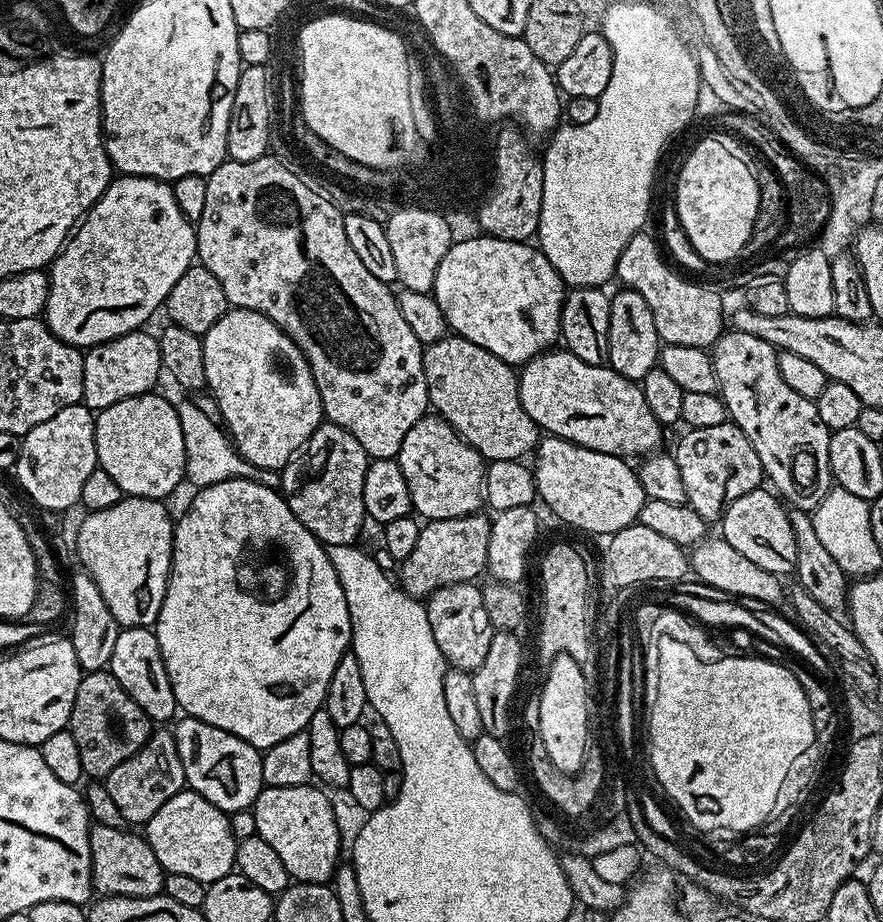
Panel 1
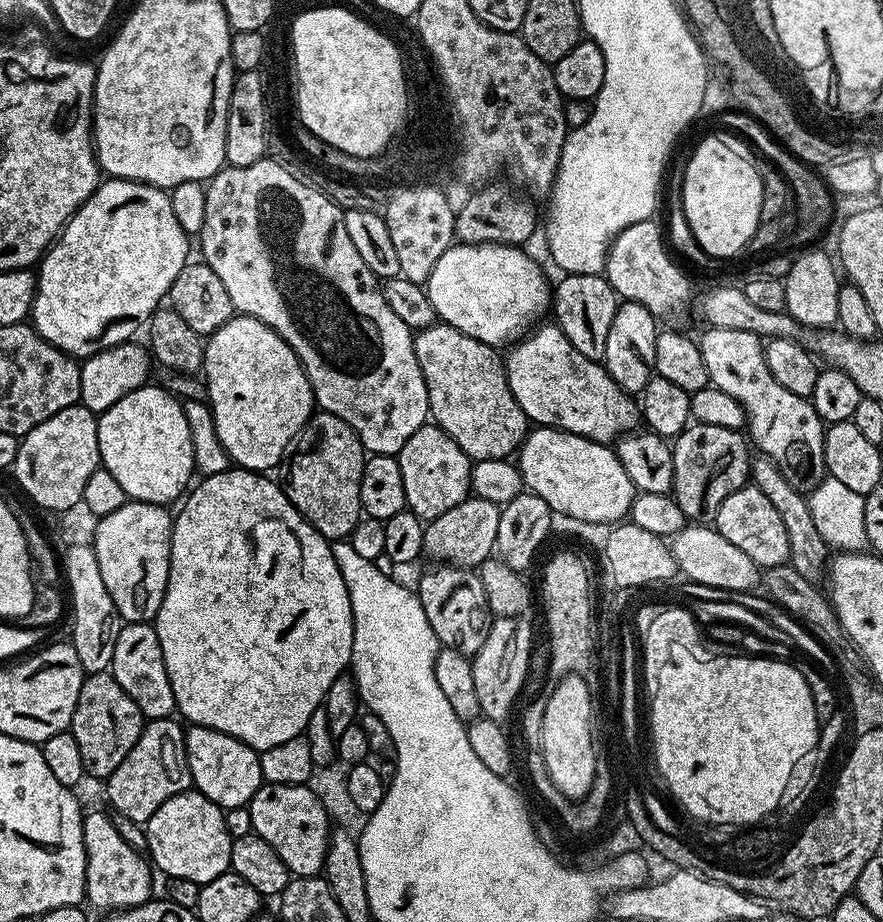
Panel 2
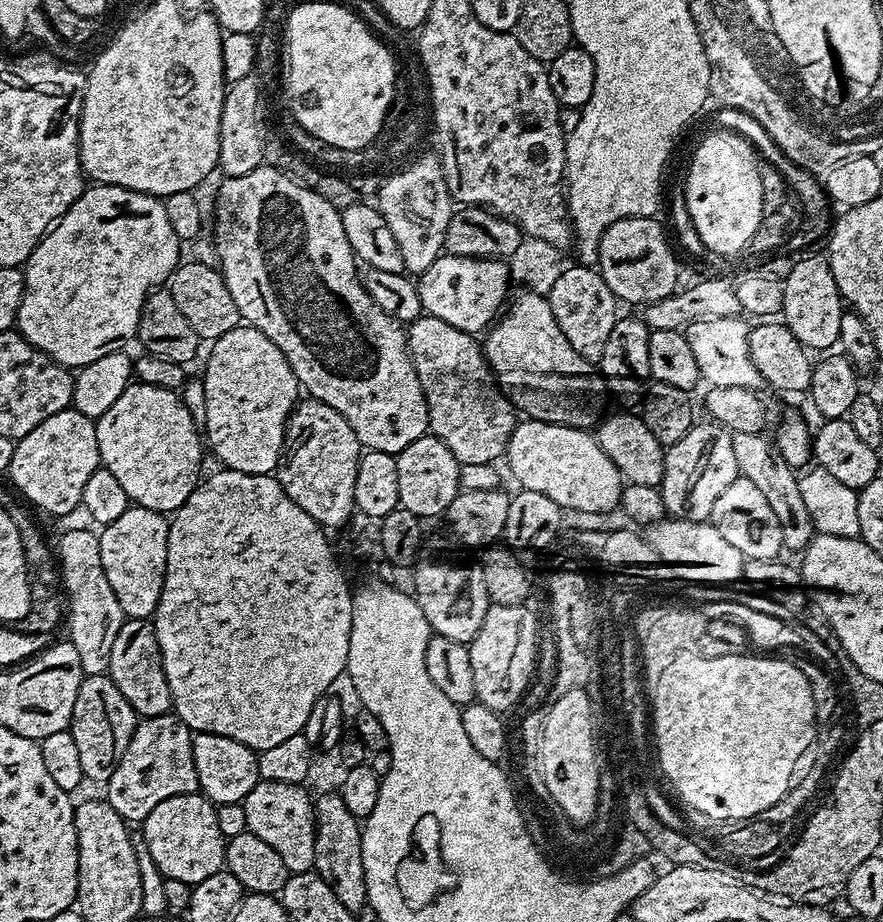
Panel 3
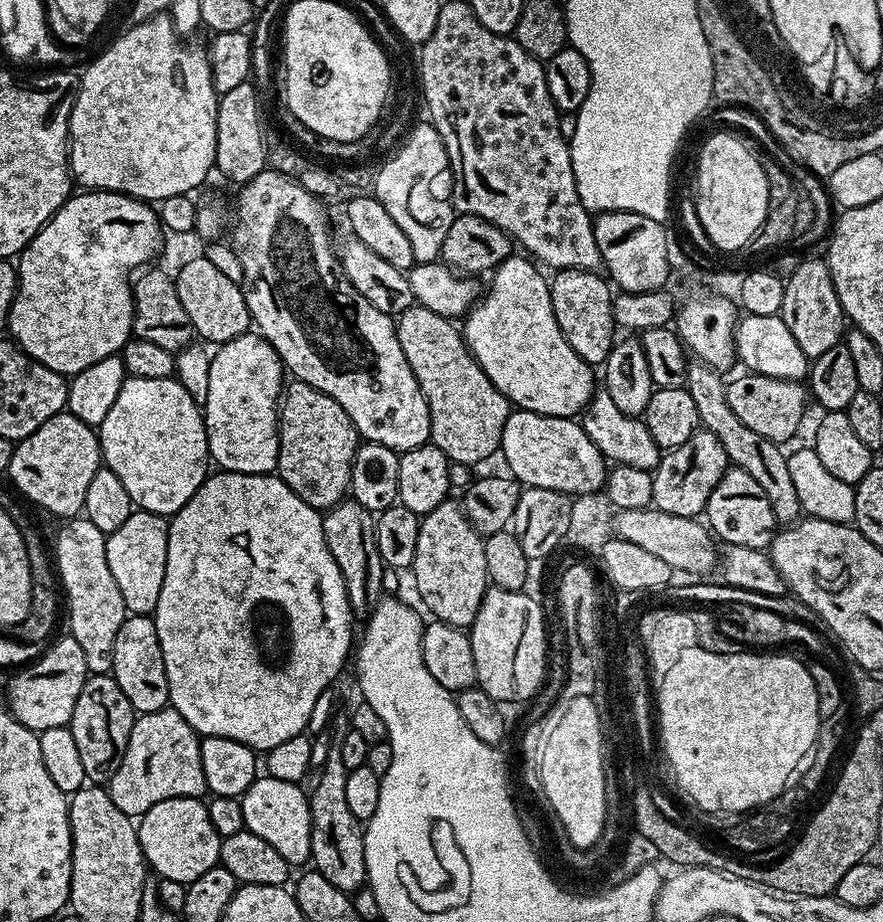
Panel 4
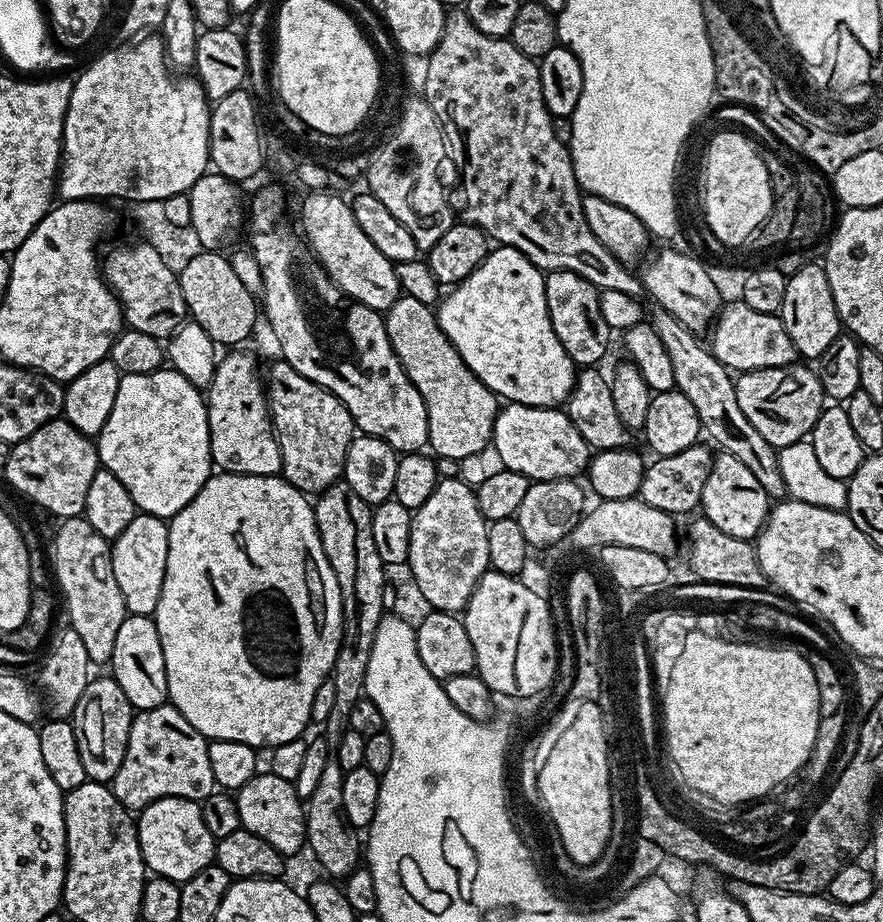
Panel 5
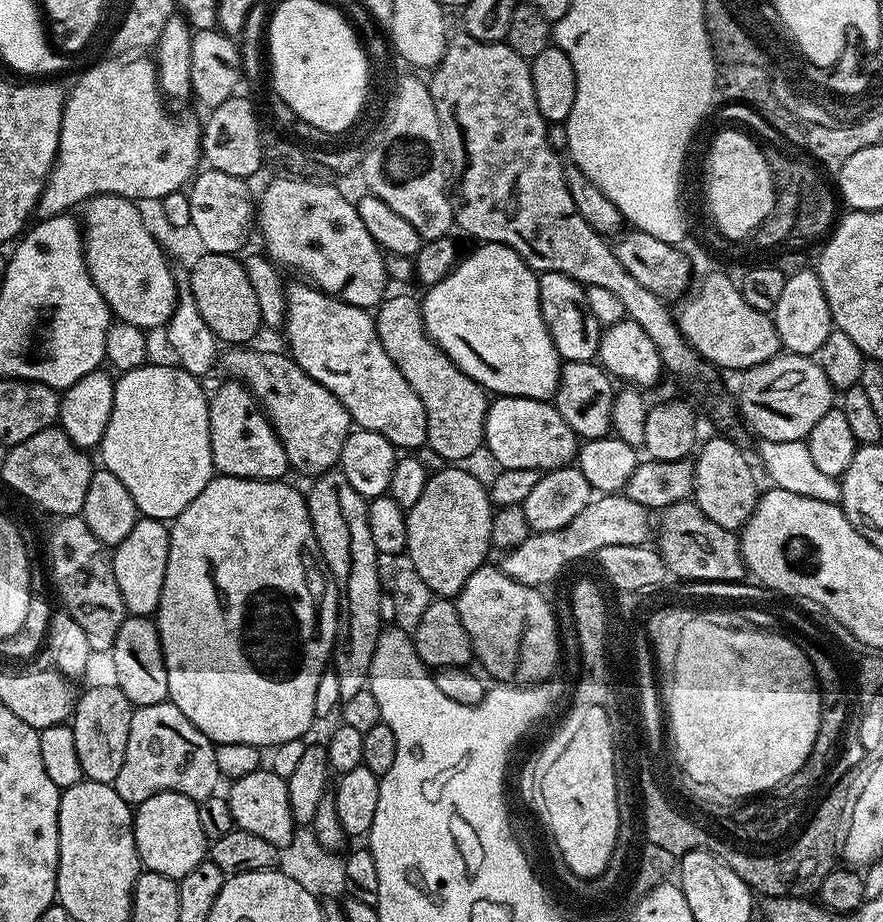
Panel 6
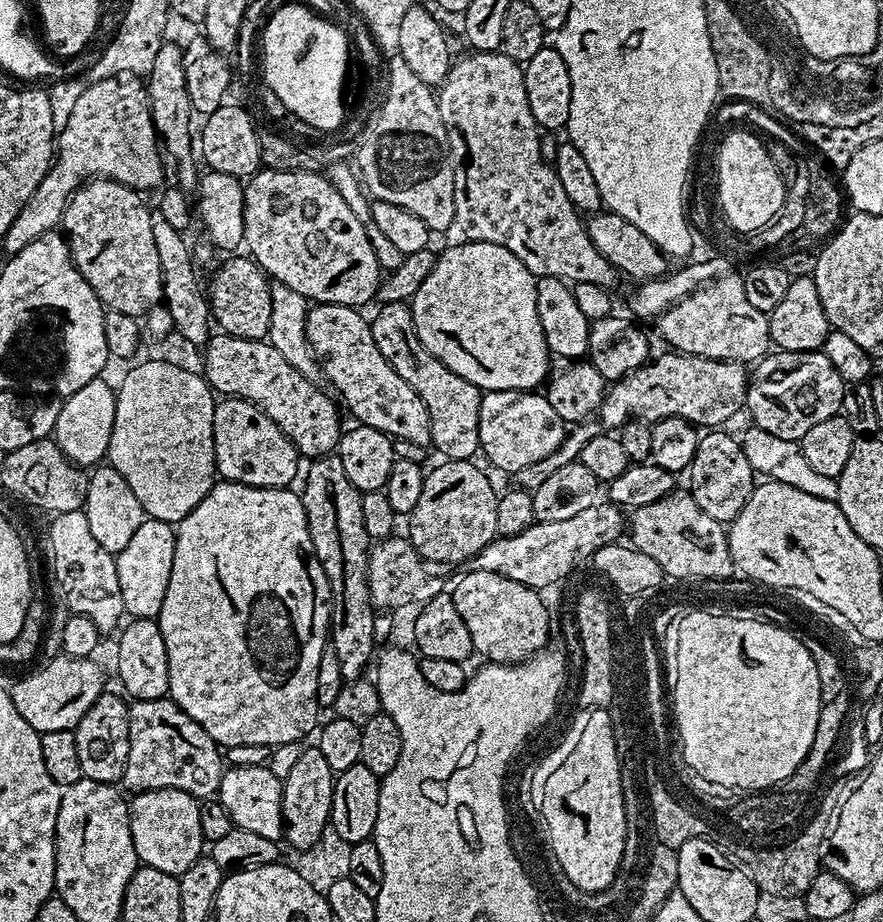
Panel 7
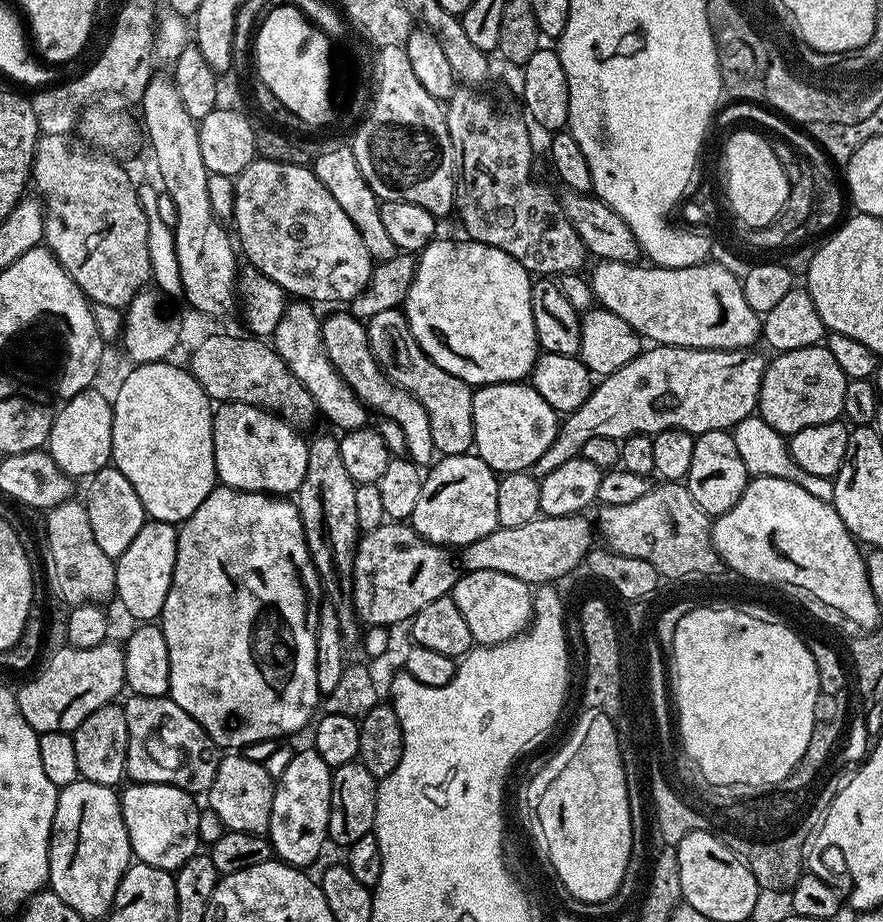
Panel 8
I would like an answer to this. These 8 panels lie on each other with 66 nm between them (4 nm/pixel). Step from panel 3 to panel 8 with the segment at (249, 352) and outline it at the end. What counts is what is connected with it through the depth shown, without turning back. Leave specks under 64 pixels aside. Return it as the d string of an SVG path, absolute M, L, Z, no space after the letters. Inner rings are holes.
M221 403L212 414L217 481L225 488L237 488L243 492L267 492L270 496L285 498L296 494L306 477L309 443L296 432L299 431L275 412L267 412L253 404Z

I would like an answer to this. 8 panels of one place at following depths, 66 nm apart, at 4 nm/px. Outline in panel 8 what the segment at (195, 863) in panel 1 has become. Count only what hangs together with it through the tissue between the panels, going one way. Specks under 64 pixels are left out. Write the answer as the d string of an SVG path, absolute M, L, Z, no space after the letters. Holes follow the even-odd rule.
M138 784L127 785L125 792L119 793L122 806L122 818L126 822L126 834L130 834L132 855L139 863L165 868L175 873L190 857L201 851L202 843L198 834L198 820L201 809L196 806L197 797L191 792L184 792L178 786L169 784Z

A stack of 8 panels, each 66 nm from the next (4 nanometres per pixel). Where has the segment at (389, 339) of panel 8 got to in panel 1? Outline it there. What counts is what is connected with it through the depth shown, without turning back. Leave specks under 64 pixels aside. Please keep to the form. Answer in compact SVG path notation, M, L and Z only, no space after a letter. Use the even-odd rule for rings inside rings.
M449 334L424 350L428 402L485 461L524 460L535 453L542 430L526 414L520 401L520 382L515 367L502 358L474 346L466 338Z

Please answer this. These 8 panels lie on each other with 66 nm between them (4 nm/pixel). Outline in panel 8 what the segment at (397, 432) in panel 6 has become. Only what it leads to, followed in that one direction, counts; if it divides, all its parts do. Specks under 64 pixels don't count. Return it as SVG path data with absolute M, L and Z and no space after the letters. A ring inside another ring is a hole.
M351 311L336 312L333 316L323 317L320 324L320 333L328 351L328 357L342 374L343 380L354 390L354 394L364 404L365 409L381 412L379 415L386 420L398 422L402 426L402 434L406 434L408 443L408 456L421 466L433 463L436 447L434 438L430 434L430 418L412 393L400 388L380 368L379 362L374 358L368 341L368 330L363 320L357 320Z

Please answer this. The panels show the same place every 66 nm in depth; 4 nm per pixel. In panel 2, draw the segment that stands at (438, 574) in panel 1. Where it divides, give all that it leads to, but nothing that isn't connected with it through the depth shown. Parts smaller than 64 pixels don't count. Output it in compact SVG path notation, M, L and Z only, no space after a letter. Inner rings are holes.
M469 495L468 499L458 502L458 506L454 506L451 510L446 510L446 514L438 514L438 518L427 521L424 529L424 552L430 559L436 560L432 562L439 562L444 566L455 566L457 568L467 568L469 570L479 569L482 562L486 562L493 553L496 552L496 539L498 538L498 518L500 517L501 505L495 504L494 502L486 502L486 498L478 498L477 496Z

